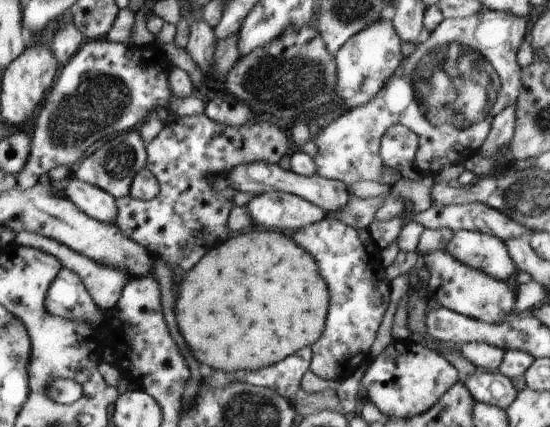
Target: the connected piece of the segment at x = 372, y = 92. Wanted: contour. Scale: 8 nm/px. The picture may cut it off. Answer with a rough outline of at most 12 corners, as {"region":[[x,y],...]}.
{"region":[[391,20],[335,54],[335,94],[347,110],[381,92],[403,62]]}

